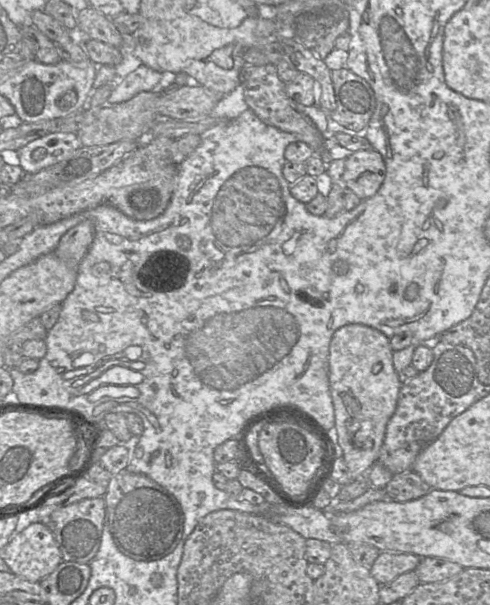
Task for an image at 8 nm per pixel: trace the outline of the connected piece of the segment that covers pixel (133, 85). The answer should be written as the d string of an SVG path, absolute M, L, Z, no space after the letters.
M143 63L123 80L118 80L111 95L105 103L117 104L132 99L143 91L151 91L161 79L162 73L151 69Z

